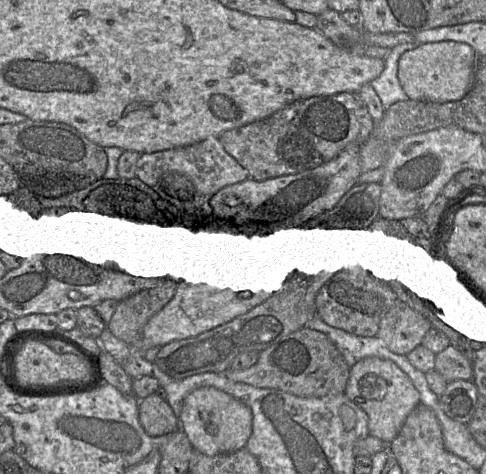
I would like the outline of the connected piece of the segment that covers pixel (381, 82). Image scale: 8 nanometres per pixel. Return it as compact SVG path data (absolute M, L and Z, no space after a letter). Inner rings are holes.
M414 41L391 48L390 53L384 59L385 65L382 73L370 82L385 110L396 102L409 99L397 76L398 62L403 53L418 45L420 44Z

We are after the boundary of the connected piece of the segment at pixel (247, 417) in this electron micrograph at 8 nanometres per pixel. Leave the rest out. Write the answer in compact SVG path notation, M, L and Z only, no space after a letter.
M212 386L191 391L184 399L179 416L180 430L187 435L193 449L207 456L245 447L252 433L252 419L251 409L245 403Z

